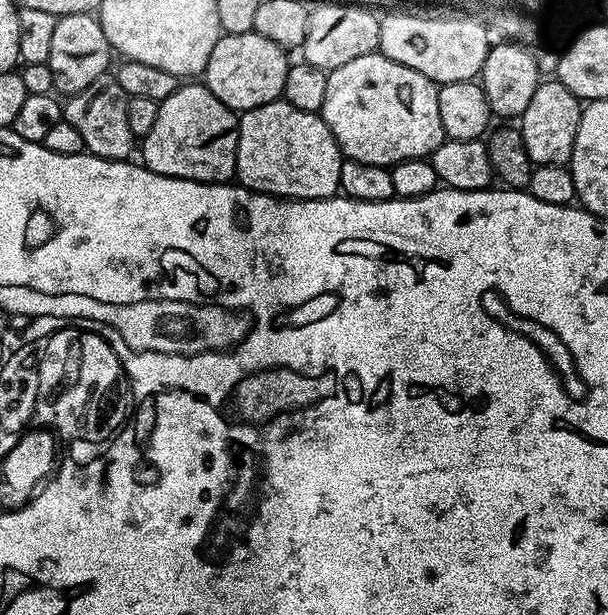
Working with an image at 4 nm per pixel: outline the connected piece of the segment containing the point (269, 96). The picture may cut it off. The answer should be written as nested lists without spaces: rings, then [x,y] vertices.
[[[255,32],[221,33],[214,44],[214,52],[210,52],[208,67],[203,72],[203,85],[233,112],[243,112],[258,108],[262,104],[270,104],[284,93],[286,72],[290,65],[288,54],[289,51],[285,47],[274,44],[274,40],[266,40],[266,36]]]

